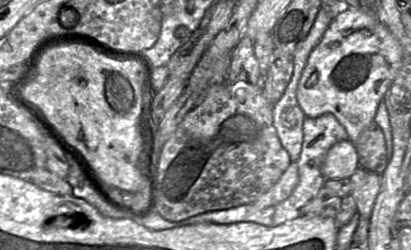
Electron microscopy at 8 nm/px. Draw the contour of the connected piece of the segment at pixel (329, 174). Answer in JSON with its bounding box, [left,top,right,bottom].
[322,139,358,179]

